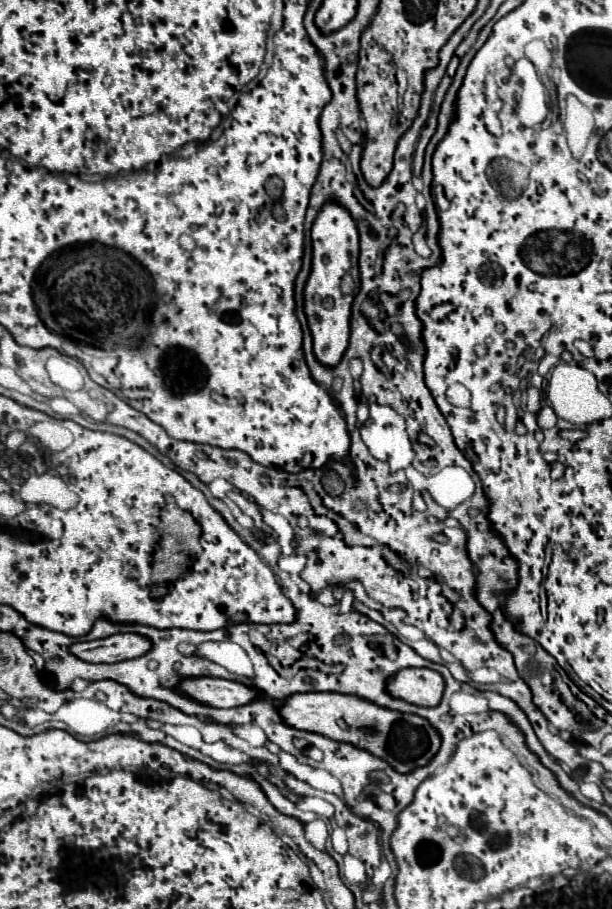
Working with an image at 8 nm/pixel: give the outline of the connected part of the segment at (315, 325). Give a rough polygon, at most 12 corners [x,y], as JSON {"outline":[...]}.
{"outline":[[338,202],[312,226],[304,312],[314,354],[336,366],[348,348],[358,282],[358,228]]}

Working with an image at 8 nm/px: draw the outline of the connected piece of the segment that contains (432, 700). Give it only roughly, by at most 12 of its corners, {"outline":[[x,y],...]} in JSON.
{"outline":[[406,668],[388,680],[390,694],[416,706],[438,706],[444,678]]}

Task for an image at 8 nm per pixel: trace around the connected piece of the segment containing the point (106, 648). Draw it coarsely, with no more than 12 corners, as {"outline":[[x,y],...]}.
{"outline":[[112,634],[76,642],[86,662],[122,662],[146,654],[150,638]]}

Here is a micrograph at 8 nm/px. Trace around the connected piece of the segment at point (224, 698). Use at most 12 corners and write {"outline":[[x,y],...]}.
{"outline":[[212,678],[182,682],[182,690],[214,708],[254,702],[262,692]]}

